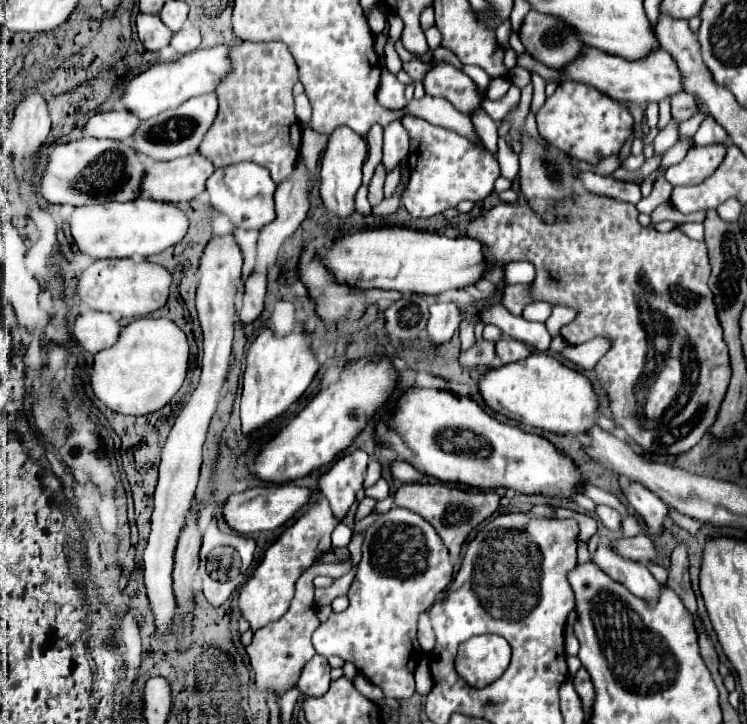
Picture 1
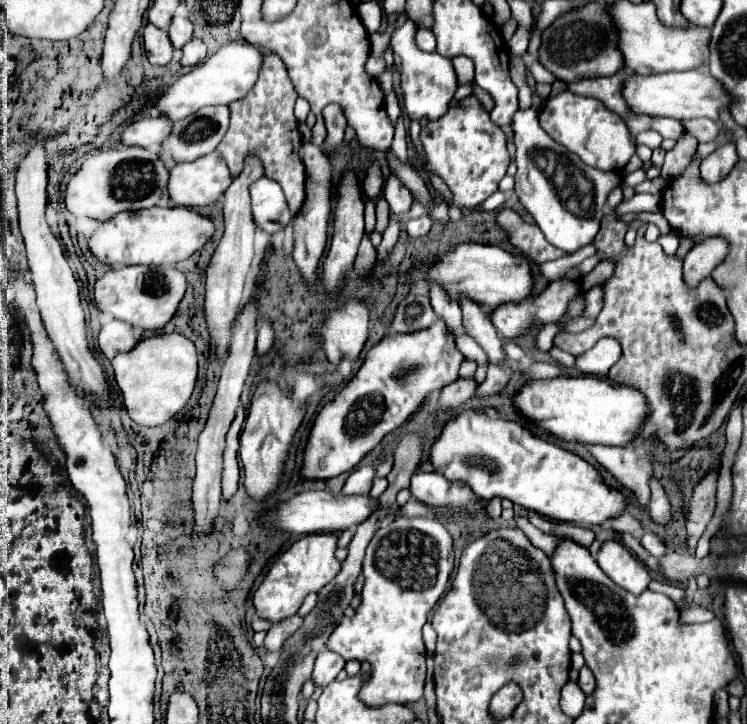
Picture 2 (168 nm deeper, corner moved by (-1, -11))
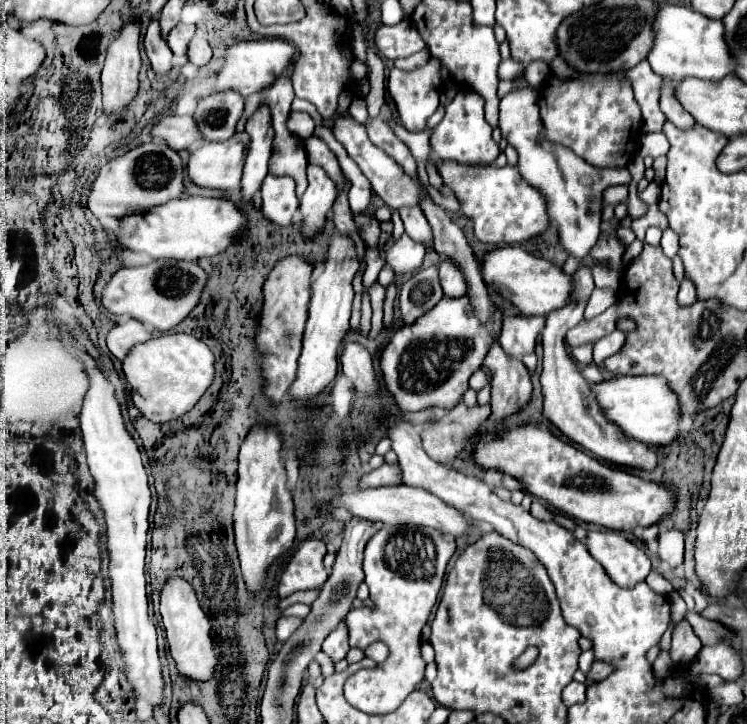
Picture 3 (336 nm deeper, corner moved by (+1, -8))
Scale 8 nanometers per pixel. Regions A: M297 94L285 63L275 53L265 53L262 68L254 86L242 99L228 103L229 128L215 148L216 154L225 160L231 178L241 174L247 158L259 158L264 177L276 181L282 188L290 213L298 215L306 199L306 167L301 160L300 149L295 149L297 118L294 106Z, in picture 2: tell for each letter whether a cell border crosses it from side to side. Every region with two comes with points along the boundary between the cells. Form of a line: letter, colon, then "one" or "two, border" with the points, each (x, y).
A: one

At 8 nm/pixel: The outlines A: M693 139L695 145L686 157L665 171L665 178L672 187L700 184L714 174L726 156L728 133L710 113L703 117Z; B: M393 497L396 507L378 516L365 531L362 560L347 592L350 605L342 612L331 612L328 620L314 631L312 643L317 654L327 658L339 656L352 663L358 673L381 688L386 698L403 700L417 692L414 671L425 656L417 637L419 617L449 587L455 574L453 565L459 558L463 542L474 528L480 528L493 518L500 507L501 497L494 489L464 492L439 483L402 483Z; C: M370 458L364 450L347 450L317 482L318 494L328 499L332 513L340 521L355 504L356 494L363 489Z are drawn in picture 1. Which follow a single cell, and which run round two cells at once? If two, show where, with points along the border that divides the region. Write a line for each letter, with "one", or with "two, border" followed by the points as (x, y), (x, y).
A: two, border (727, 144), (710, 143), (695, 145)
B: two, border (396, 507), (406, 507), (426, 519), (440, 536), (448, 551), (448, 555), (454, 561)
C: one

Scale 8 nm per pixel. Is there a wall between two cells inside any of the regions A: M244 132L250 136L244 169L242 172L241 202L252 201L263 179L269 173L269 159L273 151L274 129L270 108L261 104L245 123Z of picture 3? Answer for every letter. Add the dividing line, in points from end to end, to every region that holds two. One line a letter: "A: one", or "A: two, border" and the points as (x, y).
A: one

